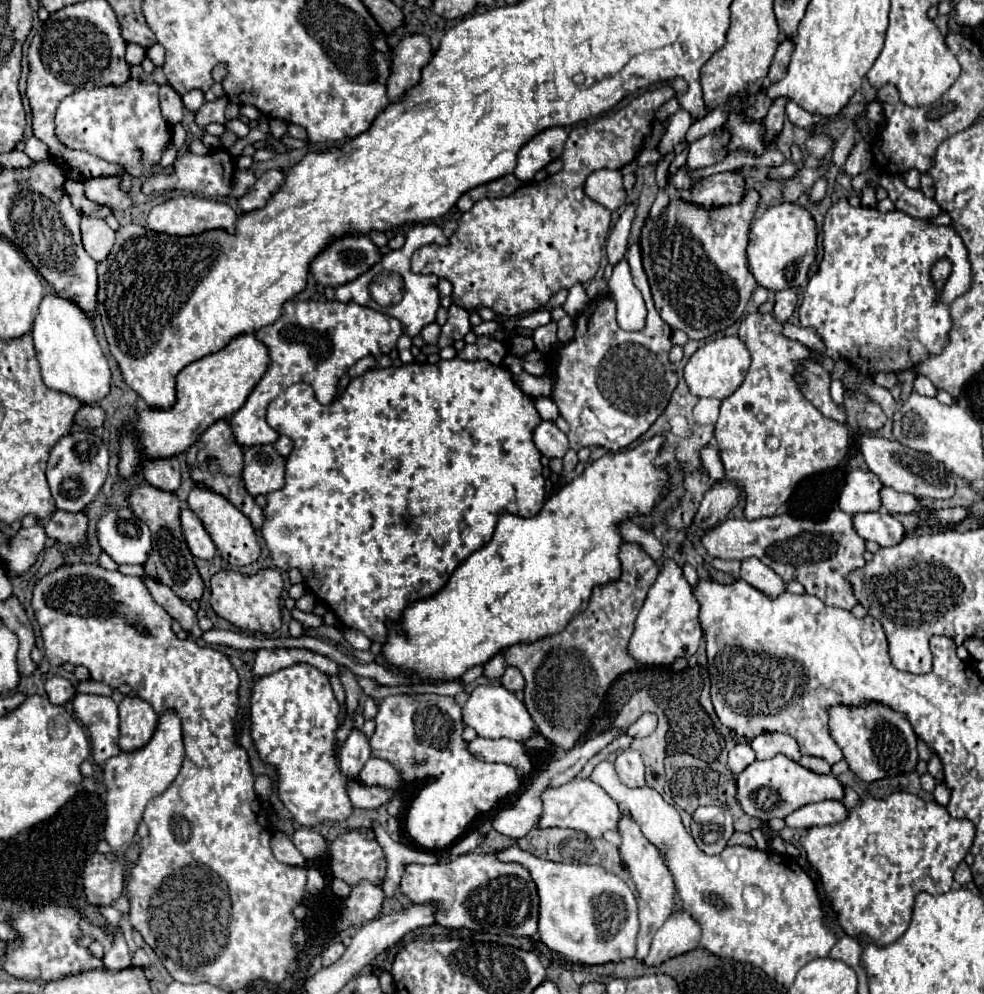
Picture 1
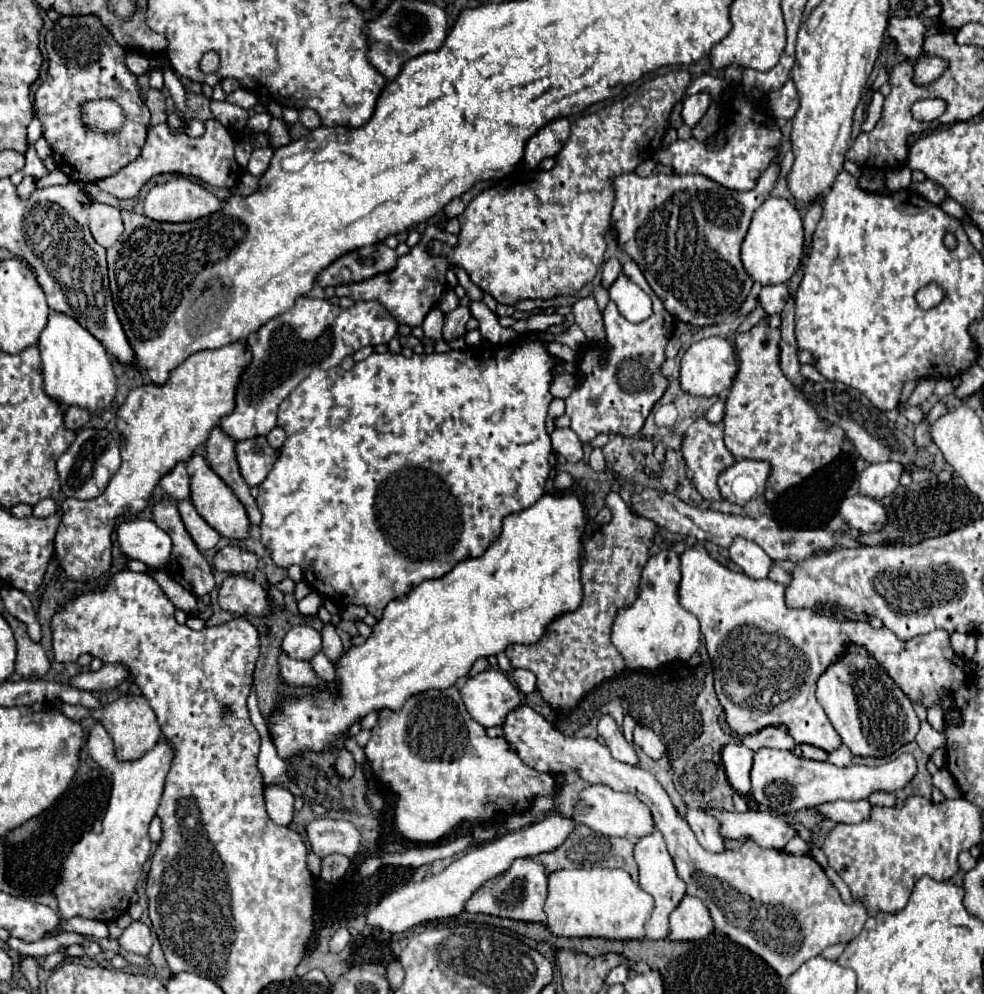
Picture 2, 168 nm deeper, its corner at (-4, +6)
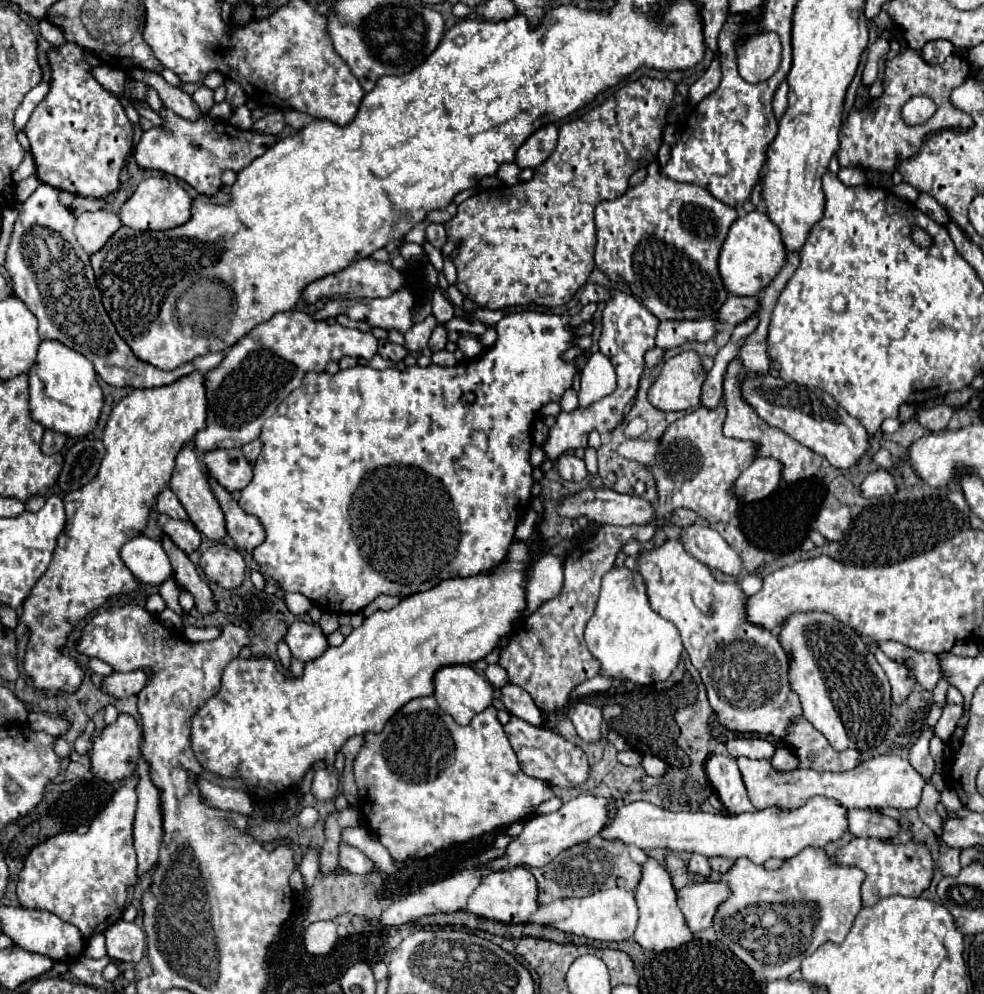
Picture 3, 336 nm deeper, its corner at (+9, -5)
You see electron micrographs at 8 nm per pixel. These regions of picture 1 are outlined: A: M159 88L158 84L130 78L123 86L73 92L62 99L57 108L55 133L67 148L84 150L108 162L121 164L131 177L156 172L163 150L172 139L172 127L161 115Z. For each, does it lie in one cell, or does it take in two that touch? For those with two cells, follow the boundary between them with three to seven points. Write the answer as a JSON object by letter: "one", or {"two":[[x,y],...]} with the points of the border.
{"A":"one"}

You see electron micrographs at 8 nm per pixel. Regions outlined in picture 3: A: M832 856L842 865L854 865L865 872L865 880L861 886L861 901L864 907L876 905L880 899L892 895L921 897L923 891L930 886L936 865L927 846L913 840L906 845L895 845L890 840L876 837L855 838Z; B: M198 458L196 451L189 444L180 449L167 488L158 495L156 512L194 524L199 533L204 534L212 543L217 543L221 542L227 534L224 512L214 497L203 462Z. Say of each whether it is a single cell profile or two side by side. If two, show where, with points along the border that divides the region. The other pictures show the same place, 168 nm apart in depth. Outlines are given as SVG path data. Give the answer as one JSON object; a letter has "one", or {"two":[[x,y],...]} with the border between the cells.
{"A":"one","B":{"two":[[167,488],[175,495],[191,522]]}}

